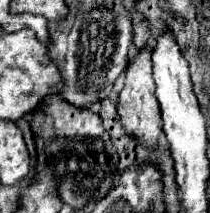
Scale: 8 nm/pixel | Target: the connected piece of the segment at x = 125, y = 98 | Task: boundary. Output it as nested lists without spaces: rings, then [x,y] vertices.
[[[145,45],[143,49],[139,49],[133,59],[127,65],[125,71],[125,87],[119,95],[119,117],[121,123],[125,127],[125,131],[129,135],[133,135],[133,139],[145,147],[151,147],[157,143],[161,131],[161,113],[159,113],[159,103],[155,97],[155,83],[153,83],[153,71],[151,71],[151,51],[153,47]]]

